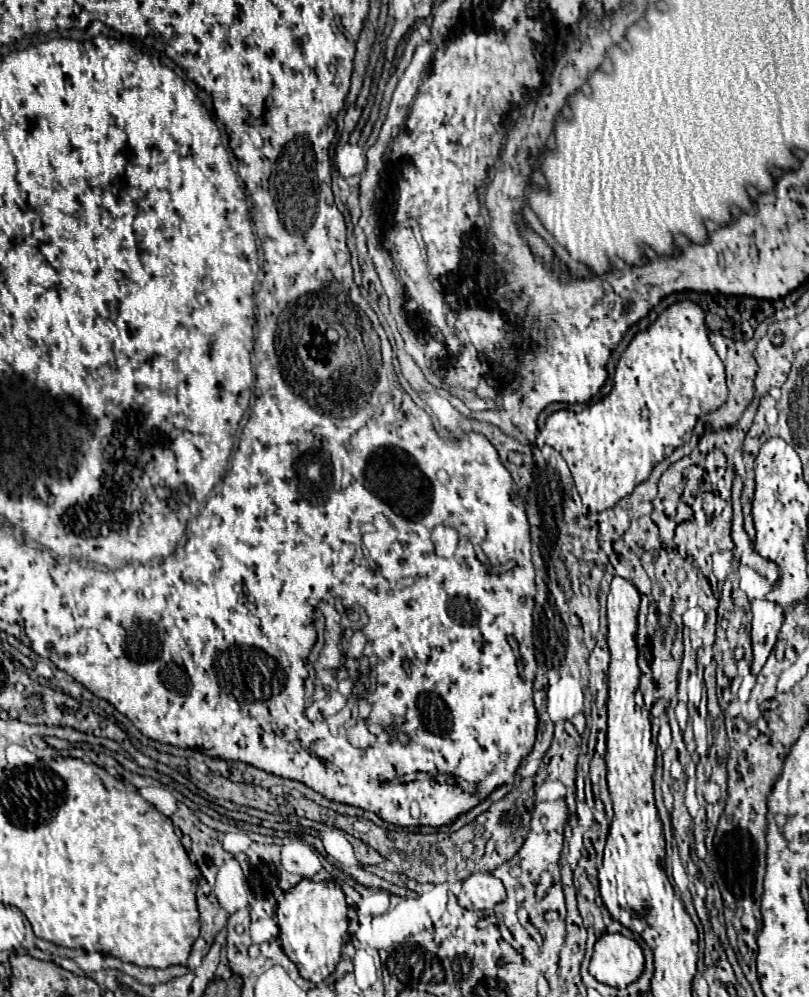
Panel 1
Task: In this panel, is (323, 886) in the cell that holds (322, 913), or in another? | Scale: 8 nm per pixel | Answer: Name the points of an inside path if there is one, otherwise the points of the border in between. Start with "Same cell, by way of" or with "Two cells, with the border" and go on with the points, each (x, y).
Same cell, by way of (320, 912)

